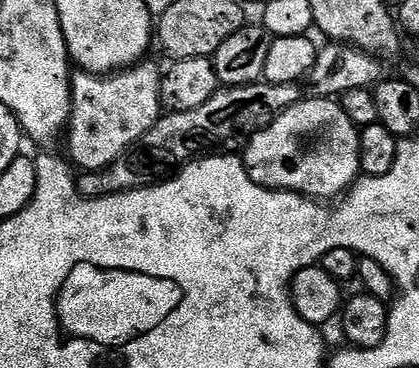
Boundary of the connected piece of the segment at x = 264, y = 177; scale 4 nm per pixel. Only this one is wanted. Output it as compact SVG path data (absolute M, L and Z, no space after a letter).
M300 98L272 120L275 121L268 128L260 127L255 137L247 141L241 156L252 182L262 188L297 192L300 196L331 202L360 179L360 129L349 122L338 99Z

